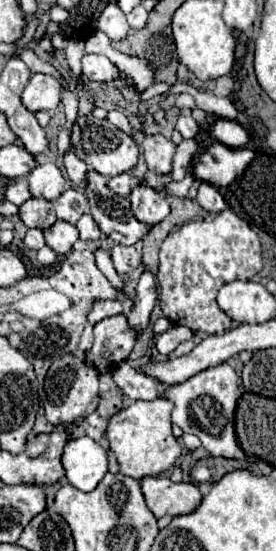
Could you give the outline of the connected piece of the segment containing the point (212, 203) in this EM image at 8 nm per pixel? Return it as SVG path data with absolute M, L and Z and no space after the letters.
M202 182L202 186L198 188L198 196L196 196L196 202L206 210L206 212L222 212L228 208L226 200L220 196L220 192L208 184L208 182Z

